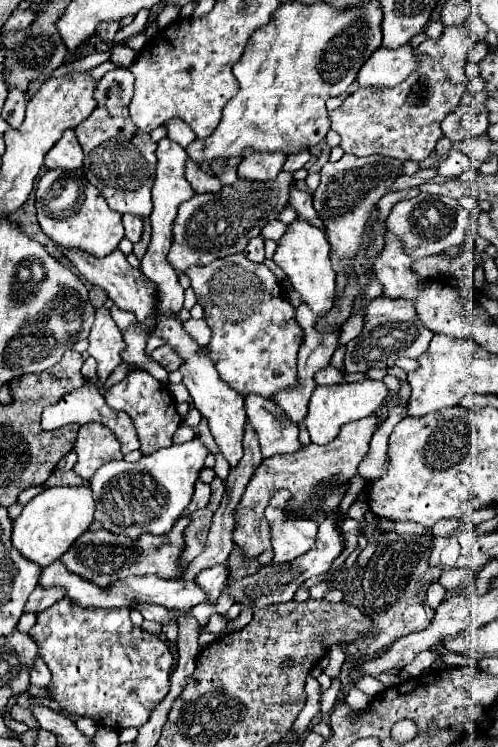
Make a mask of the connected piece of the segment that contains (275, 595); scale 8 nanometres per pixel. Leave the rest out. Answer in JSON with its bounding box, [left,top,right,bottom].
[224,517,342,609]

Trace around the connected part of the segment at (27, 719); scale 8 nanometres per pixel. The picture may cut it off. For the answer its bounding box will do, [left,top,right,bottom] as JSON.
[10,707,40,729]

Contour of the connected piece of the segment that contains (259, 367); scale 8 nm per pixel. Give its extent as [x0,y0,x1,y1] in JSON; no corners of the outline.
[186,253,304,399]

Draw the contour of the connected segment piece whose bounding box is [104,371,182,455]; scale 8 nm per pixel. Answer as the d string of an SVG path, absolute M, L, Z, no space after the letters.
M130 371L120 383L116 383L104 393L104 399L112 409L124 411L132 417L138 431L142 455L152 455L154 451L172 445L172 435L180 427L182 417L176 411L176 401L168 387L156 381L148 371Z

